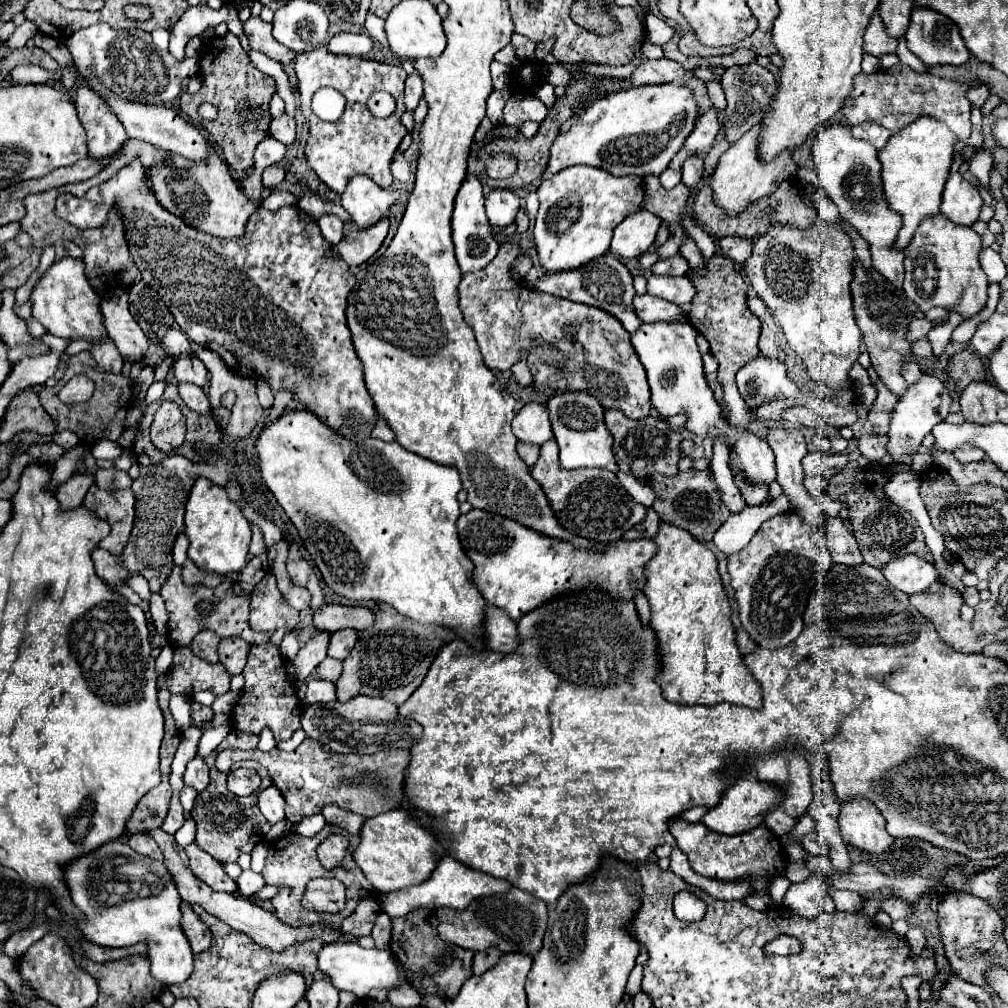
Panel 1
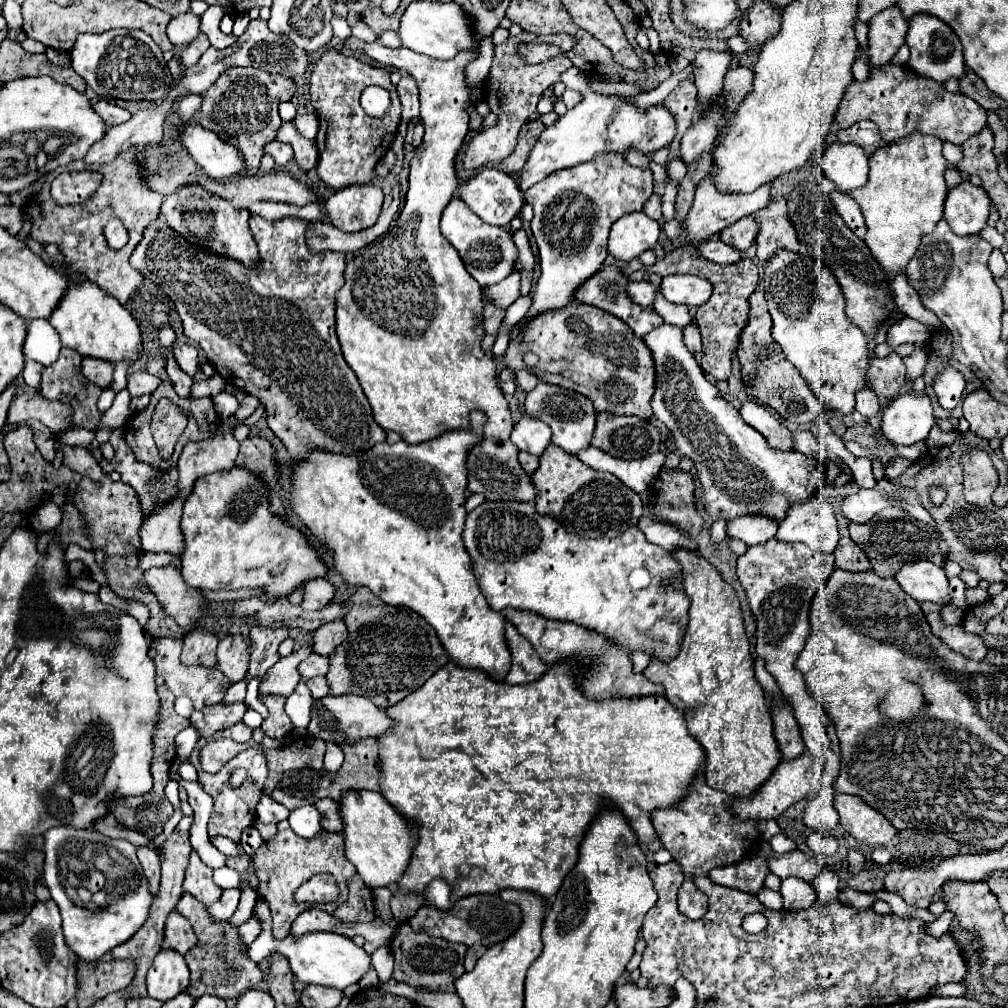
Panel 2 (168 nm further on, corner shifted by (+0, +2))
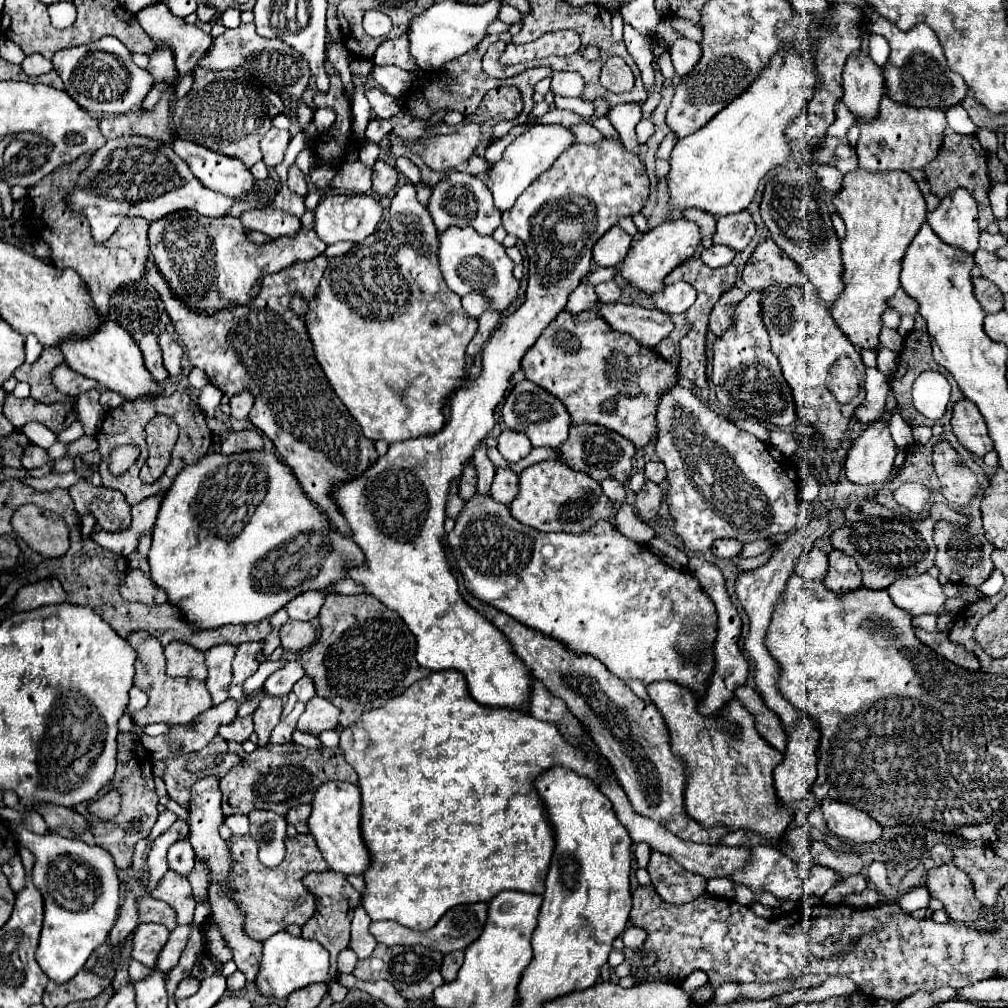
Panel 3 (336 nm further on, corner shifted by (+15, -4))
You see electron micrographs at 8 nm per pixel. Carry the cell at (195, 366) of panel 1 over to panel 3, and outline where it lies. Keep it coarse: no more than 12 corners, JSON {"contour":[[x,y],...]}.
{"contour":[[161,334],[165,370],[181,374],[181,344],[171,334]]}

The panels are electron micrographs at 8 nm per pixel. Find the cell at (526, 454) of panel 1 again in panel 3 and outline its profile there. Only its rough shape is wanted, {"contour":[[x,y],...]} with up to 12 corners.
{"contour":[[497,468],[491,496],[511,504],[519,492],[519,476]]}

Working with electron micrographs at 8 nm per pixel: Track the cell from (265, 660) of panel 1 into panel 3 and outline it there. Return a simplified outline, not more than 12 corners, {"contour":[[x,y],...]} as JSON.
{"contour":[[265,696],[253,716],[259,746],[279,724],[283,700]]}

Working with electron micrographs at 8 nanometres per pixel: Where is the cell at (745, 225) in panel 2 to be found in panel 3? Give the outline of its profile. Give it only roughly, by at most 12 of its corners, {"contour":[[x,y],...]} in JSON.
{"contour":[[747,210],[721,216],[713,244],[743,250],[755,234]]}

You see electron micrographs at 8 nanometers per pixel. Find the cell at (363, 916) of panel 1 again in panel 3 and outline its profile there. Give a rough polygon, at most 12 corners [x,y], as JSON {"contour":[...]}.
{"contour":[[307,874],[317,912],[303,936],[330,954],[326,984],[349,946],[351,920],[361,904],[345,874]]}

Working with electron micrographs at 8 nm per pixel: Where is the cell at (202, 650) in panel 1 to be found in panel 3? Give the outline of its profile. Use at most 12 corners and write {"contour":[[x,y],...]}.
{"contour":[[185,642],[165,646],[169,676],[207,678],[203,652]]}

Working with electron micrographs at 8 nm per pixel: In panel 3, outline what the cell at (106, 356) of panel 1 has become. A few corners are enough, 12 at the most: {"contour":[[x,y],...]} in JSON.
{"contour":[[65,364],[53,370],[55,388],[79,396],[97,386],[95,380]]}

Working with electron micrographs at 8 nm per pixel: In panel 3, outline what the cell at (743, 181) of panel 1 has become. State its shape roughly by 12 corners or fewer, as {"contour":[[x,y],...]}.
{"contour":[[685,216],[633,242],[619,272],[655,294],[691,258],[701,230]]}

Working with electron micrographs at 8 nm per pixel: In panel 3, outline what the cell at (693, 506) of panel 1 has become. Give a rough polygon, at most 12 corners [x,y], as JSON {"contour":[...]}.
{"contour":[[655,482],[635,494],[635,508],[645,522],[659,520],[663,490]]}

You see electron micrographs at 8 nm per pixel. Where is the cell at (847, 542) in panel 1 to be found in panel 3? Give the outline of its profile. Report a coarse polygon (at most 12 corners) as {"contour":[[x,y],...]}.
{"contour":[[839,550],[829,554],[823,584],[833,592],[861,586],[861,570]]}

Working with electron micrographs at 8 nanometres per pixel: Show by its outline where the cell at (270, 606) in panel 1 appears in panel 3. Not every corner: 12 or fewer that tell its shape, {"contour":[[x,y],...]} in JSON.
{"contour":[[265,642],[237,646],[229,698],[243,698],[243,680],[261,666]]}

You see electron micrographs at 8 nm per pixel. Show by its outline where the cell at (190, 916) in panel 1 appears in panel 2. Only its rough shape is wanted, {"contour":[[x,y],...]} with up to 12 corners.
{"contour":[[170,912],[162,948],[186,954],[196,936],[178,912]]}

